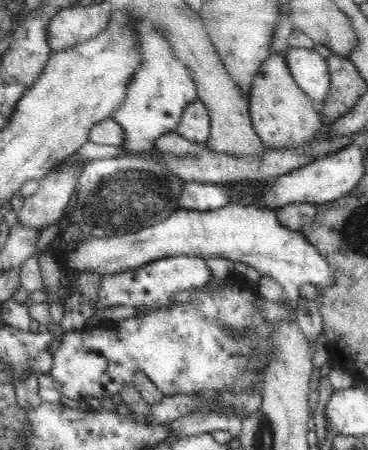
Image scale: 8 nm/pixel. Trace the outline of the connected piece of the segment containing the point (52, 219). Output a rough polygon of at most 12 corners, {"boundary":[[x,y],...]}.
{"boundary":[[61,164],[38,180],[16,213],[25,229],[61,221],[81,169]]}

